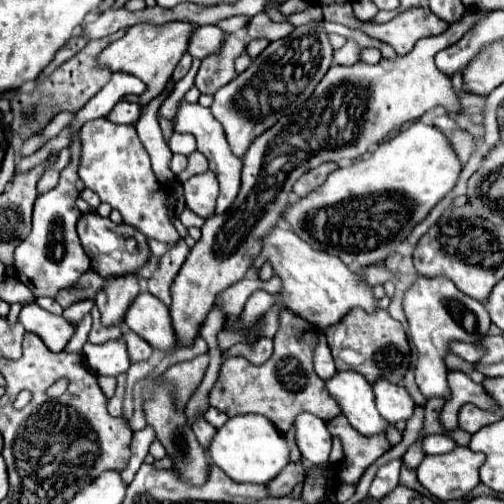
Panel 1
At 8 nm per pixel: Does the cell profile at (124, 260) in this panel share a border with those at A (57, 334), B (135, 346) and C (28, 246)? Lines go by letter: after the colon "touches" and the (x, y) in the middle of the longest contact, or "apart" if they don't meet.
A: apart
B: apart
C: touches (80, 242)

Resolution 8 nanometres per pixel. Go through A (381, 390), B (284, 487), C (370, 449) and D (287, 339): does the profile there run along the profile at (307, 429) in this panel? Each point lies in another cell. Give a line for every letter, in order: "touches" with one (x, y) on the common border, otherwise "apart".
A: apart
B: touches (305, 462)
C: touches (328, 429)
D: touches (311, 414)

